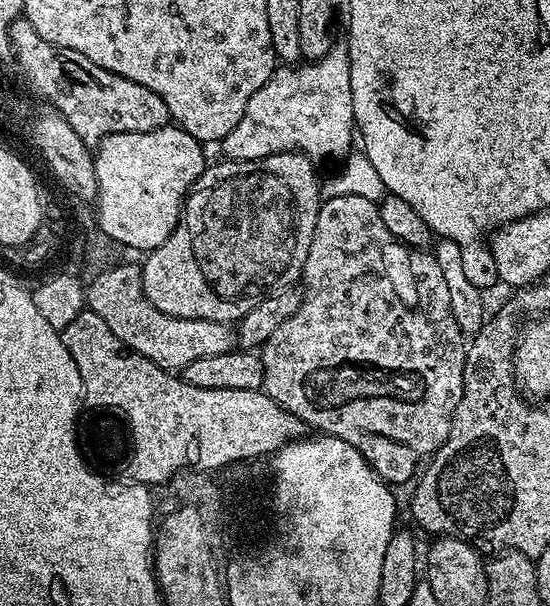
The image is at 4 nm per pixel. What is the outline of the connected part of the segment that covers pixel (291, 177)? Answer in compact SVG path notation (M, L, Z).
M279 152L257 160L224 158L221 161L221 164L209 163L192 185L192 190L185 199L181 218L174 226L170 238L166 238L162 246L152 249L143 257L140 273L144 293L150 303L158 306L158 310L162 310L162 314L170 314L174 318L202 318L223 324L238 322L251 308L258 306L258 302L273 295L285 282L296 282L301 279L306 254L310 254L310 238L314 238L314 226L318 222L318 210L322 203L322 184L321 181L316 181L317 165L302 152Z

